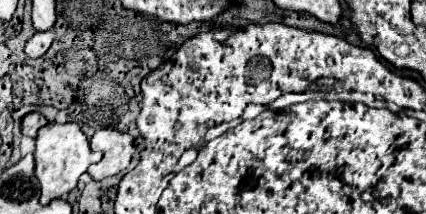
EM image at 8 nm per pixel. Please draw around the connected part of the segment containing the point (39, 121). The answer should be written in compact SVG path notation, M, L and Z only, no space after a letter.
M30 112L22 118L22 134L30 136L30 138L36 138L38 128L42 128L46 124L48 124L48 120L40 112Z

